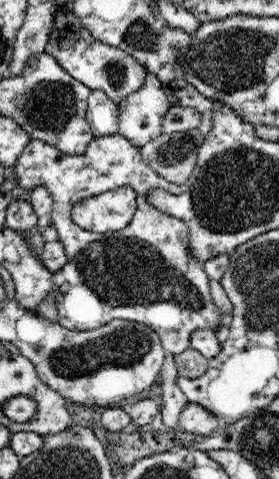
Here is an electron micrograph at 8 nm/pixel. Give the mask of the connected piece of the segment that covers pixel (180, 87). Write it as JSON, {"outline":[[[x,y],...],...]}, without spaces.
{"outline":[[[183,78],[164,84],[163,87],[172,106],[193,107],[200,112],[202,119],[197,126],[197,130],[204,138],[207,137],[213,128],[214,100],[199,94],[194,86]]]}

